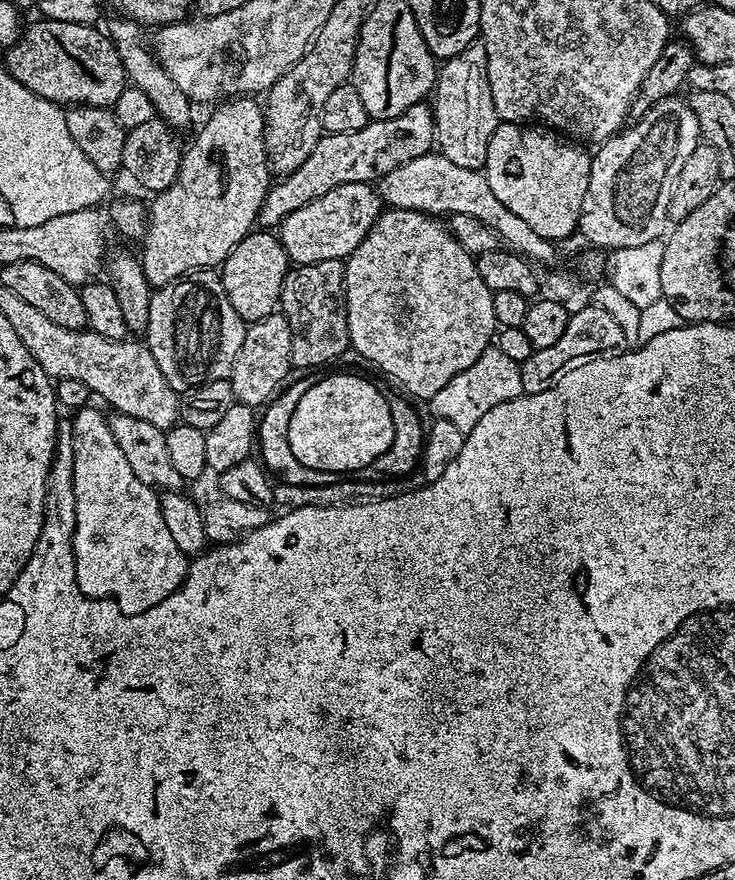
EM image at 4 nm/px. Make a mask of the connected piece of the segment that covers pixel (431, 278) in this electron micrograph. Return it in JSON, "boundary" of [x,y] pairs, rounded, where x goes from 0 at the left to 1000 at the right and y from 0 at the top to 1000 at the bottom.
{"boundary":[[[535,235],[518,240],[509,257],[498,266],[498,270],[493,270],[487,284],[476,288],[472,295],[468,297],[468,338],[473,353],[473,384],[478,394],[482,400],[484,395],[486,402],[497,405],[503,413],[513,414],[525,426],[535,427],[551,441],[546,442],[556,451],[565,452],[567,456],[573,455],[571,457],[586,455],[590,448],[596,448],[596,443],[601,443],[601,439],[607,439],[607,434],[612,434],[612,430],[618,430],[618,425],[629,425],[629,420],[634,420],[634,416],[645,416],[645,411],[650,411],[653,403],[671,390],[678,369],[672,361],[669,334],[671,332],[664,328],[661,320],[656,320],[656,311],[650,311],[648,292],[635,286],[618,270],[614,258],[603,249],[581,241]]]}

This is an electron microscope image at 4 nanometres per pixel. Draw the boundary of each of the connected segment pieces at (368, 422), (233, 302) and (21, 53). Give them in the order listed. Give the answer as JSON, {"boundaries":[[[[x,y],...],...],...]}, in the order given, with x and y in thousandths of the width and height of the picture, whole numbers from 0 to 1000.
{"boundaries":[[[[446,427],[442,432],[431,431],[422,443],[416,443],[411,452],[405,452],[405,461],[400,461],[400,470],[392,481],[389,508],[400,511],[400,520],[410,533],[484,539],[479,536],[490,536],[494,532],[505,533],[518,516],[535,508],[533,499],[540,499],[540,495],[524,447],[517,447],[503,433],[494,432],[490,427]]],[[[344,261],[318,280],[318,284],[313,284],[297,313],[307,330],[307,339],[313,339],[313,348],[318,348],[335,366],[347,366],[380,351],[384,325],[395,313],[395,297],[374,263]]],[[[64,20],[50,22],[50,27],[44,27],[29,35],[27,41],[22,48],[12,52],[4,60],[5,68],[3,68],[4,76],[10,77],[11,83],[16,85],[20,91],[30,93],[30,98],[35,98],[38,102],[46,107],[52,107],[57,111],[63,111],[68,116],[80,118],[83,120],[97,120],[99,118],[116,118],[117,120],[139,120],[140,123],[152,123],[161,116],[162,109],[166,107],[169,100],[176,99],[177,92],[174,85],[169,83],[166,75],[166,66],[161,66],[161,57],[152,51],[152,42],[143,39],[140,35],[135,36],[135,31],[124,27],[107,27],[106,25],[79,25],[78,23],[67,23]]]]}

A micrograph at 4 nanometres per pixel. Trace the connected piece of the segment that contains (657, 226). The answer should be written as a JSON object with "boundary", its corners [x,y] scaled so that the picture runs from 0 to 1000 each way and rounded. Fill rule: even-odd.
{"boundary":[[[924,108],[897,115],[860,142],[861,145],[850,144],[822,160],[805,177],[803,211],[786,264],[811,284],[875,280],[905,267],[912,255],[909,235],[912,225],[917,225],[917,211],[922,211],[922,198],[928,198],[928,189],[933,189],[939,175],[955,163],[950,130]]]}

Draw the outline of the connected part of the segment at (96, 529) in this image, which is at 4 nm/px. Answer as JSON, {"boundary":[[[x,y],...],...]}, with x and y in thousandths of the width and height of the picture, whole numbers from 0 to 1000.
{"boundary":[[[121,461],[102,469],[97,478],[101,498],[98,551],[103,572],[98,628],[103,635],[103,660],[112,675],[129,682],[154,682],[174,700],[193,698],[245,668],[245,663],[256,656],[257,633],[242,625],[226,592],[220,590],[218,564],[182,543],[171,516],[166,516],[161,502],[155,502],[155,493],[150,493],[147,473],[137,465]]]}

